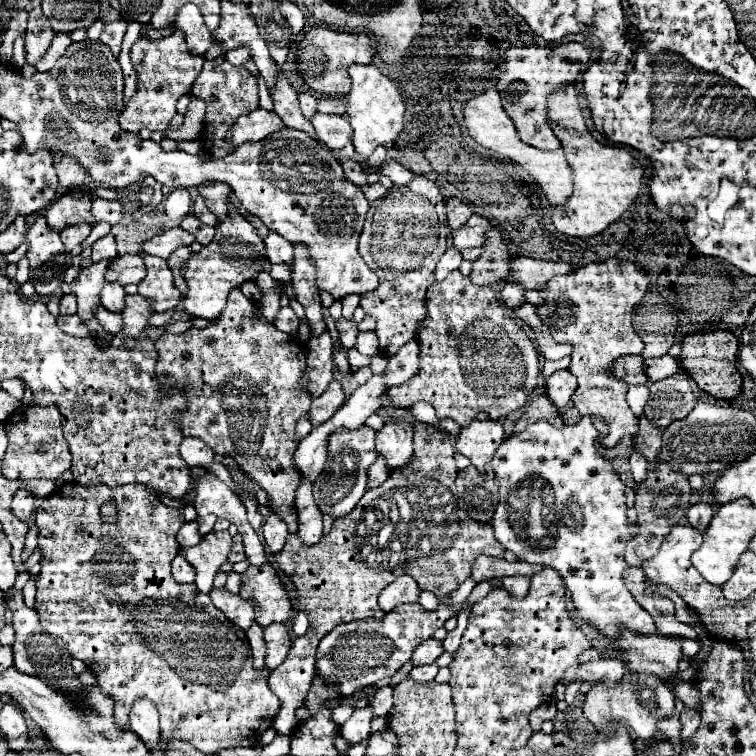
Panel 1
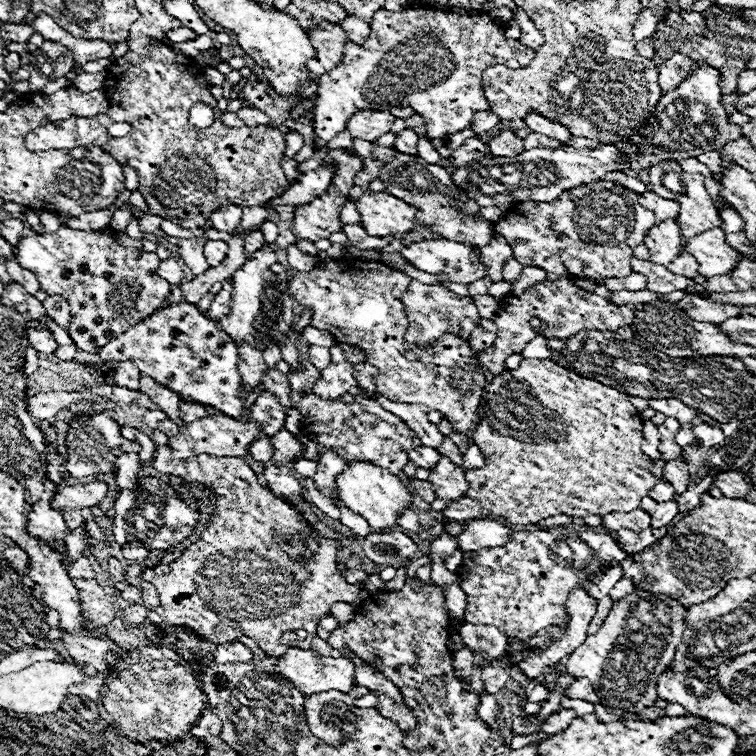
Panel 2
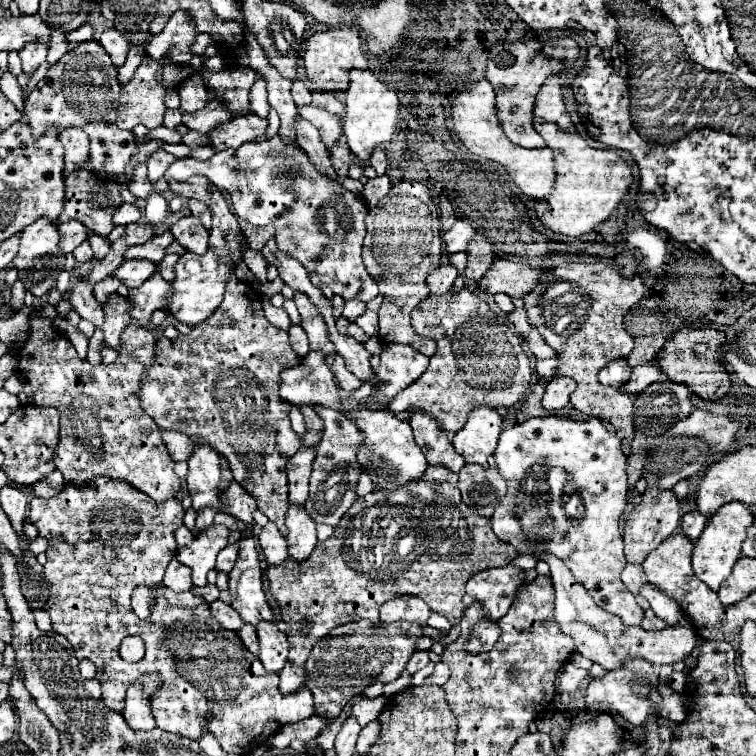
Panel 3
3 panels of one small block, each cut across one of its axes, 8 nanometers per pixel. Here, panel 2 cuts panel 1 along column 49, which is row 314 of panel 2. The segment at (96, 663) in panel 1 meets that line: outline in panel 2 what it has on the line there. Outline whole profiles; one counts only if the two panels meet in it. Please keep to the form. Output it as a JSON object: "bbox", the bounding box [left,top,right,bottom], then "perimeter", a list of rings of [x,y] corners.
{"bbox":[478,278,634,374],"perimeter":[[[560,278],[556,282],[540,282],[536,288],[526,290],[520,298],[516,296],[506,296],[504,300],[500,300],[500,310],[496,312],[495,323],[498,326],[498,338],[492,348],[480,352],[478,360],[482,366],[486,366],[492,374],[500,374],[500,370],[504,368],[504,360],[510,354],[520,354],[522,348],[536,338],[542,330],[546,332],[546,336],[554,336],[554,338],[568,338],[580,330],[616,330],[618,326],[630,326],[634,320],[634,304],[624,304],[624,306],[610,306],[606,302],[604,296],[598,298],[598,294],[592,294],[590,300],[586,300],[586,296],[576,294],[576,286],[574,280],[568,278]]]}

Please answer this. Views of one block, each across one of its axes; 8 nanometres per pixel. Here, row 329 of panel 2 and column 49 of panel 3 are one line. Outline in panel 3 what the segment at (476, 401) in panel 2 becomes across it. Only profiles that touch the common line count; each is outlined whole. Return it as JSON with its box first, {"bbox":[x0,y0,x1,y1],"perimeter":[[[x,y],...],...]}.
{"bbox":[18,312,180,502],"perimeter":[[[28,312],[28,326],[28,338],[24,340],[22,352],[18,356],[18,374],[22,374],[24,380],[30,384],[34,402],[38,406],[54,406],[62,416],[60,442],[56,448],[54,464],[62,472],[64,480],[82,486],[94,476],[108,476],[126,480],[156,502],[174,498],[180,492],[180,478],[174,472],[174,460],[170,458],[168,448],[162,440],[162,428],[158,428],[158,424],[154,424],[154,418],[150,418],[140,406],[140,380],[154,362],[154,346],[138,346],[136,350],[132,350],[130,346],[126,352],[118,354],[116,362],[92,366],[88,360],[82,360],[76,354],[72,342],[52,326],[50,318],[38,312]]]}

